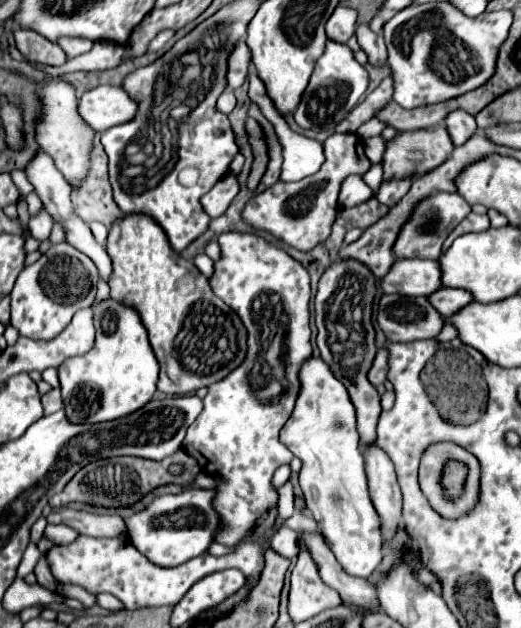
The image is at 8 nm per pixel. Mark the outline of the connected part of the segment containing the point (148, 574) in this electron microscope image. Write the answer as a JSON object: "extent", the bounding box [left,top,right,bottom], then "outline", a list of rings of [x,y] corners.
{"extent":[47,528,273,610],"outline":[[[267,528],[263,536],[259,536],[255,542],[245,542],[235,548],[235,552],[225,556],[197,556],[185,564],[173,566],[173,568],[161,568],[153,562],[149,562],[133,544],[129,544],[123,538],[89,538],[79,536],[69,546],[53,546],[47,552],[47,560],[51,564],[51,572],[57,578],[57,582],[71,582],[87,588],[93,594],[109,592],[117,596],[127,610],[137,610],[145,606],[175,606],[185,592],[203,576],[227,568],[237,568],[245,574],[247,580],[251,580],[249,590],[257,584],[259,574],[263,570],[263,544],[269,542],[273,536],[273,528]]]}

